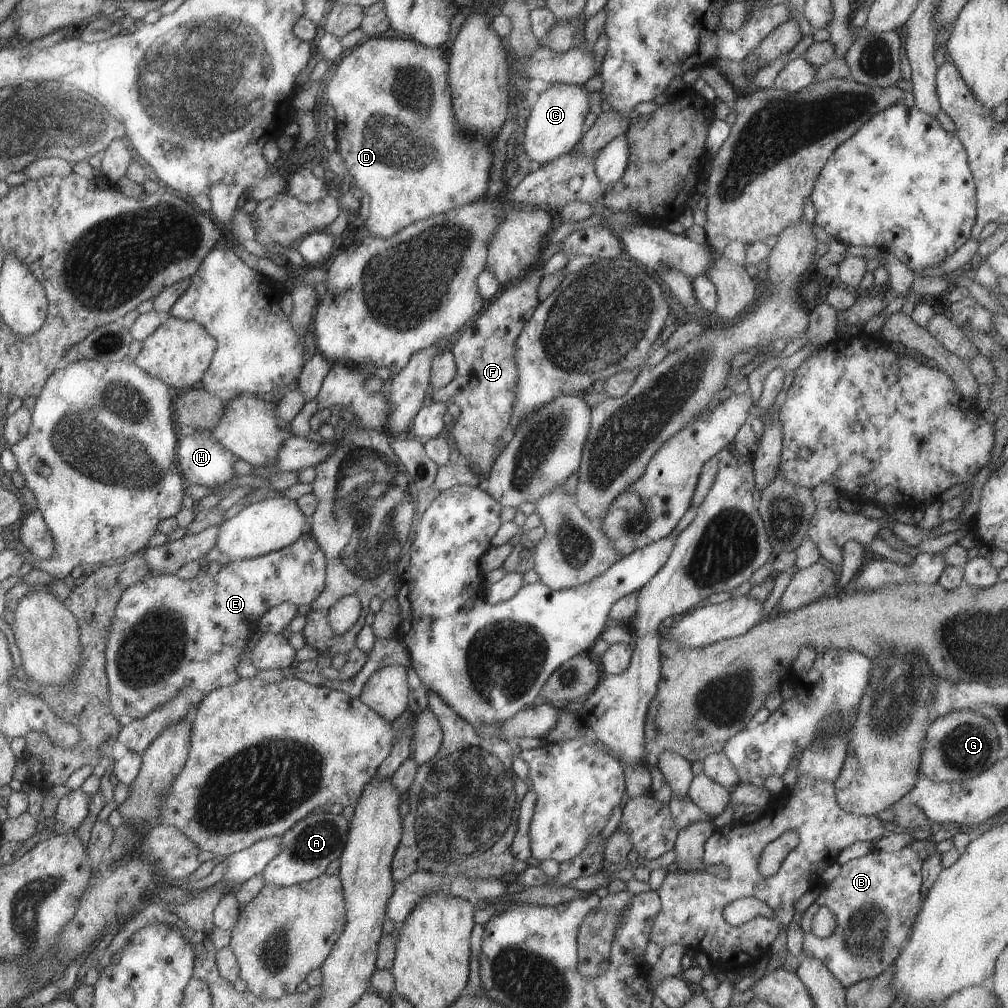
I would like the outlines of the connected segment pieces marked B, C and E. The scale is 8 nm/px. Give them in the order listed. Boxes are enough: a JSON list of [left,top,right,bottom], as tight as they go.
[[799,847,922,988],[523,84,589,167],[104,530,325,719]]

